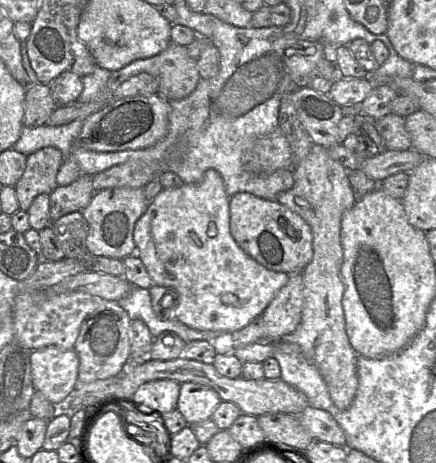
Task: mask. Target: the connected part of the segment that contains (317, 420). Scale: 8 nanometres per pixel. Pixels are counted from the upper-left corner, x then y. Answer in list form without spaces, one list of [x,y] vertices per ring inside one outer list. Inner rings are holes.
[[[308,406],[300,413],[300,421],[315,441],[345,447],[344,431],[329,412]]]

